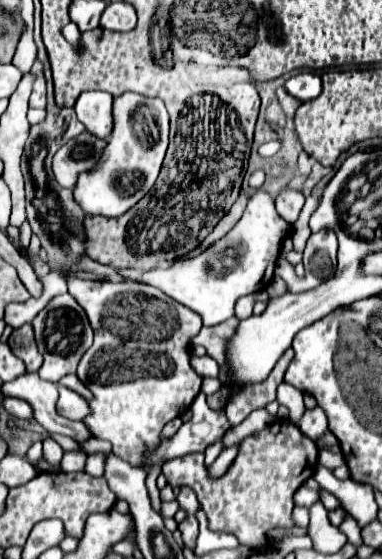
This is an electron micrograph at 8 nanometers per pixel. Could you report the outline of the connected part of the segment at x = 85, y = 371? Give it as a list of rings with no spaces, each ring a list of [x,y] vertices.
[[[60,268],[58,272],[64,274],[68,292],[86,310],[94,328],[94,344],[82,356],[76,372],[78,378],[94,392],[94,398],[90,400],[92,414],[86,416],[84,422],[96,438],[112,442],[112,452],[116,456],[140,468],[144,464],[146,450],[152,450],[160,444],[160,430],[164,424],[182,416],[200,392],[202,378],[194,372],[188,358],[190,338],[200,332],[202,318],[152,286],[142,286],[136,282],[104,284],[96,280],[82,280],[74,276],[72,268]]]

